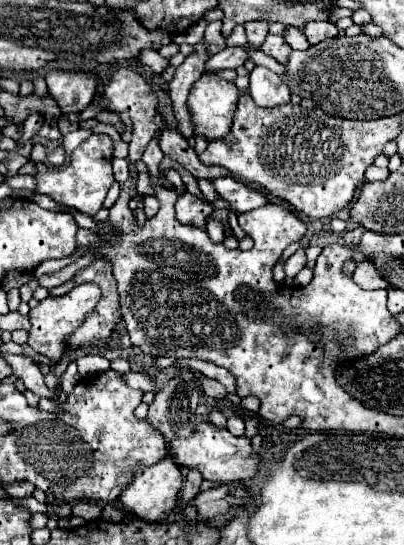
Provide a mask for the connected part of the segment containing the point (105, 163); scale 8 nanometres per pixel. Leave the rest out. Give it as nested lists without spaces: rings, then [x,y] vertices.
[[[92,134],[88,140],[84,140],[74,152],[72,152],[72,162],[70,166],[60,172],[60,174],[52,174],[46,170],[46,166],[42,162],[36,162],[36,192],[50,196],[52,200],[60,202],[60,204],[68,204],[88,216],[94,216],[106,198],[108,188],[114,182],[112,176],[112,140],[106,134]]]

